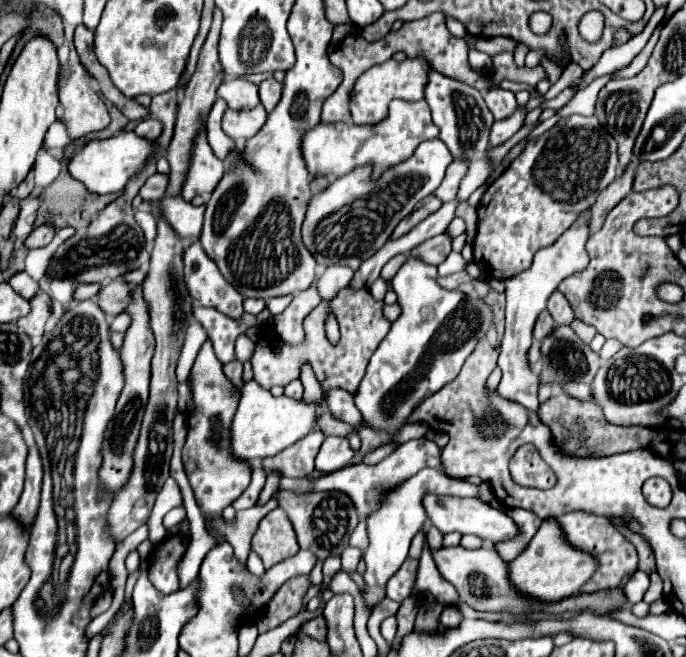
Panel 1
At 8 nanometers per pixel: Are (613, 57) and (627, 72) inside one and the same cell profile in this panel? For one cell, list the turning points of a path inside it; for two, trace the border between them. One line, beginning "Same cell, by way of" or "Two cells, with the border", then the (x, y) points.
Two cells, with the border (613, 73), (623, 67), (627, 67), (640, 54), (654, 30), (661, 24)

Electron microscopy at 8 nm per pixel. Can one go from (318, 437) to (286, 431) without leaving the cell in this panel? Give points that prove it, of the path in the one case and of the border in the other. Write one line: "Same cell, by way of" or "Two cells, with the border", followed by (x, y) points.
Two cells, with the border (261, 461), (264, 458), (277, 456), (282, 450), (286, 450), (292, 444), (298, 443), (298, 440), (309, 435), (313, 431), (313, 427), (316, 426)

